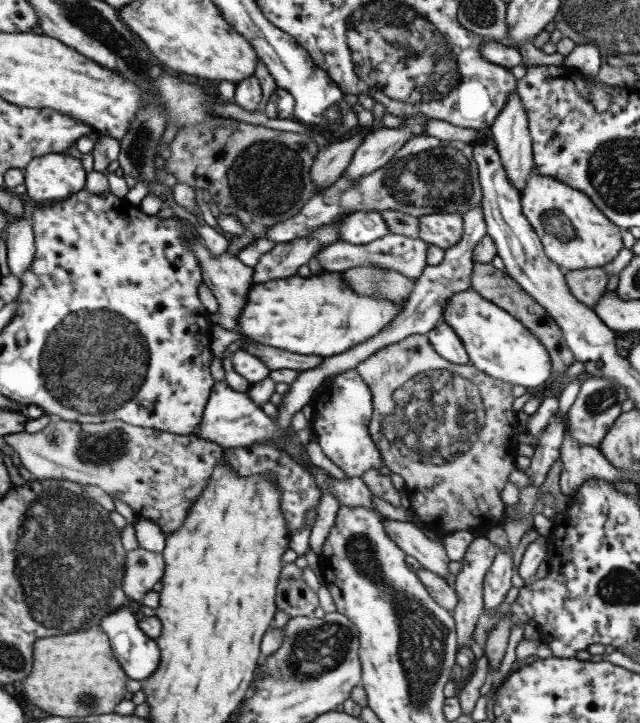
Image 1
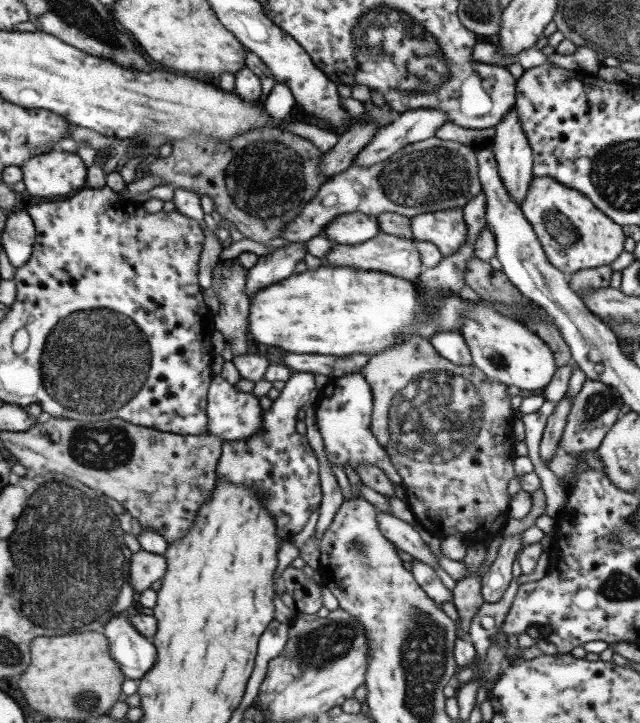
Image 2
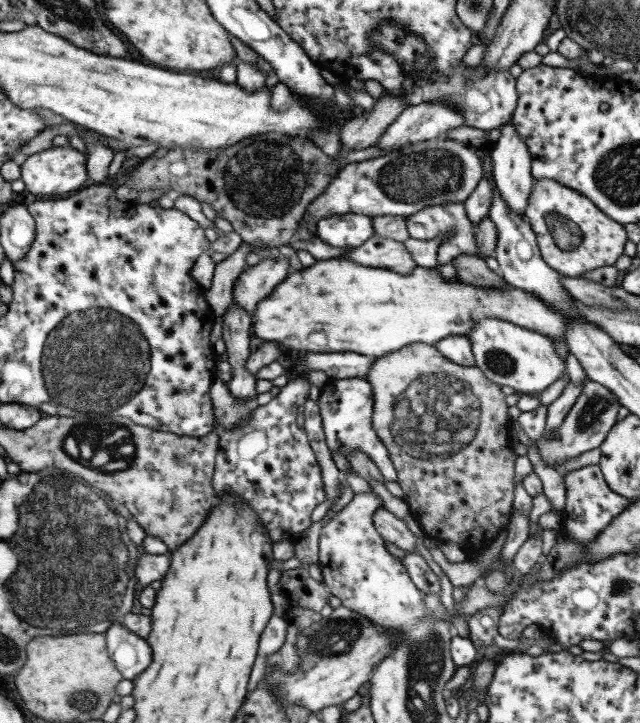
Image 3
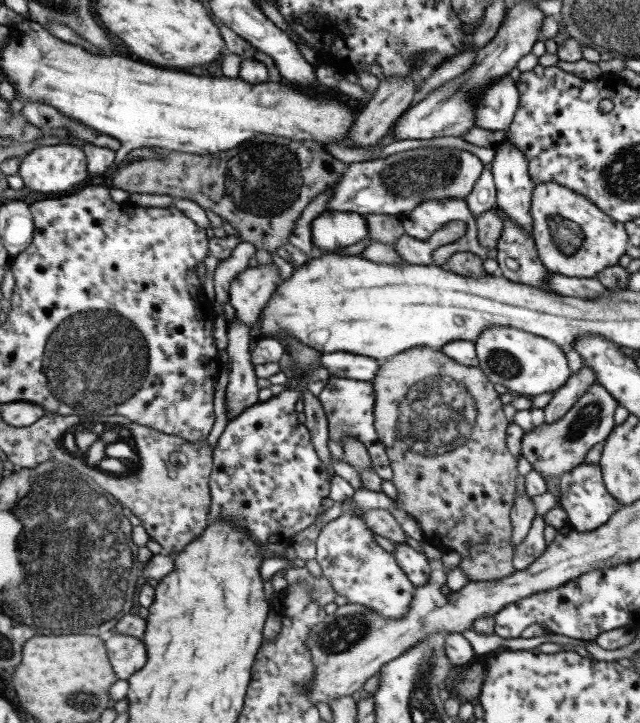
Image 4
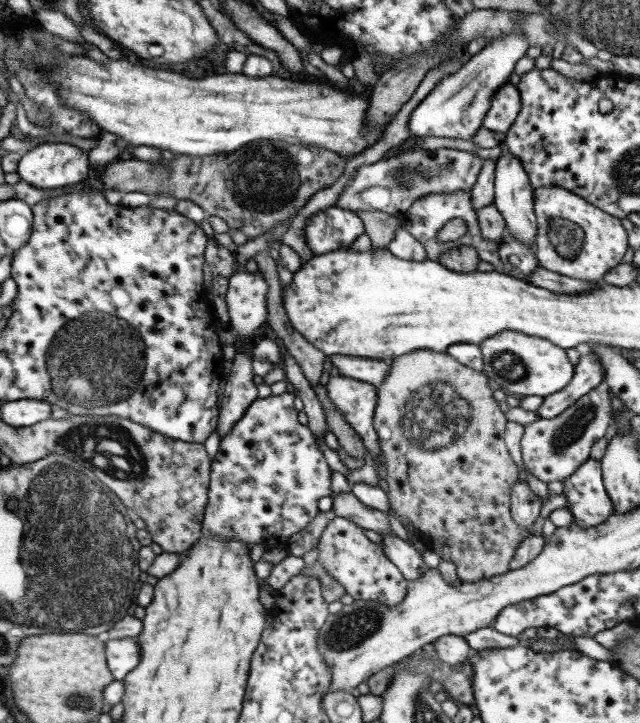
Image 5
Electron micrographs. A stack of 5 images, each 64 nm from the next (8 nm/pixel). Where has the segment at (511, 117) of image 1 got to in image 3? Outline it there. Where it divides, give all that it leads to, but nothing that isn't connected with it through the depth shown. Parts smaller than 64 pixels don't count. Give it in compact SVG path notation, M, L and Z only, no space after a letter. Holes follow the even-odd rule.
M511 120L507 121L505 125L500 126L500 134L497 141L489 147L487 152L491 159L491 175L493 175L493 182L499 195L509 210L524 218L523 209L527 205L527 199L531 192L531 187L534 183L534 178L530 173L531 157L523 143L523 140L517 135L515 127L511 125Z

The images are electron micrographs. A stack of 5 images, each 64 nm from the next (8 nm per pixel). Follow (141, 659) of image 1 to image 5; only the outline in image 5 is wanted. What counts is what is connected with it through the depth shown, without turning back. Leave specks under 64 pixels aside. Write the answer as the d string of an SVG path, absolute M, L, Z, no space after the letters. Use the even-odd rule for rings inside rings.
M129 638L109 639L104 642L105 662L113 680L121 681L129 670L139 664L139 645Z

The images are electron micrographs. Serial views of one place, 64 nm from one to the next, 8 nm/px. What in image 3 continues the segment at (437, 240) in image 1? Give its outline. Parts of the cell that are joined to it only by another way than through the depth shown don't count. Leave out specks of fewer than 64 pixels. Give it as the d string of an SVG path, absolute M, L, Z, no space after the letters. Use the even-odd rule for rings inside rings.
M461 202L441 204L441 206L425 206L425 208L417 210L415 214L405 216L405 226L407 234L415 240L431 240L431 238L439 238L441 234L449 234L439 243L435 256L437 265L447 263L461 254L481 255L475 246L476 227L465 216L465 208Z

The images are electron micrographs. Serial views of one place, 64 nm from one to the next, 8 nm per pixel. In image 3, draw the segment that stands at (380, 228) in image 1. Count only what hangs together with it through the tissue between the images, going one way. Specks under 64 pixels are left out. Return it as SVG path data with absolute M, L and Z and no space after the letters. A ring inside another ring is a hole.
M331 214L315 224L314 235L329 246L356 247L373 235L371 216Z

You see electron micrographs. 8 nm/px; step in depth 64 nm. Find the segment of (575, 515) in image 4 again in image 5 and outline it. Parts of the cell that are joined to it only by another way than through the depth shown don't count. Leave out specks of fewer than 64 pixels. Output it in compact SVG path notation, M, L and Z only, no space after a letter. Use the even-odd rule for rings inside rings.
M588 458L571 476L563 479L565 505L573 525L583 529L605 522L613 513L612 503L602 486L599 461Z

